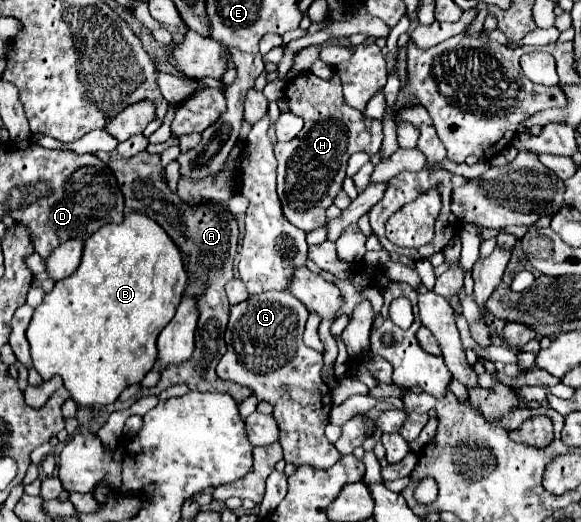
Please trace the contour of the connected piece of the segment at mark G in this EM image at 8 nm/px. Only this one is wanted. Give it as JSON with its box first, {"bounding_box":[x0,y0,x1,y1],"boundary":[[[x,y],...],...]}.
{"bounding_box":[217,291,341,469],"boundary":[[[265,291],[233,305],[225,331],[227,353],[217,365],[217,375],[253,389],[259,401],[273,405],[287,463],[329,469],[341,455],[323,435],[333,403],[331,389],[321,379],[323,357],[303,343],[307,315],[305,305],[285,291]]]}

